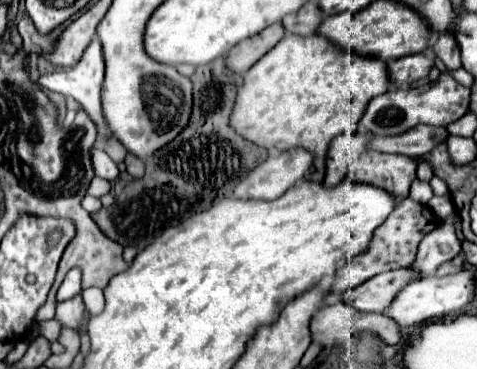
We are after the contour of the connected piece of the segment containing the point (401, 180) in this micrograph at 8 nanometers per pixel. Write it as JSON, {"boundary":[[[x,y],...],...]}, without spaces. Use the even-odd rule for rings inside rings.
{"boundary":[[[356,133],[356,135],[340,135],[332,141],[328,159],[326,159],[326,187],[336,187],[342,183],[342,179],[350,177],[356,183],[368,183],[384,189],[390,195],[396,195],[396,199],[406,199],[410,193],[410,185],[416,179],[416,161],[406,155],[384,155],[378,151],[372,151],[366,147],[366,141],[370,139],[370,133]]]}

